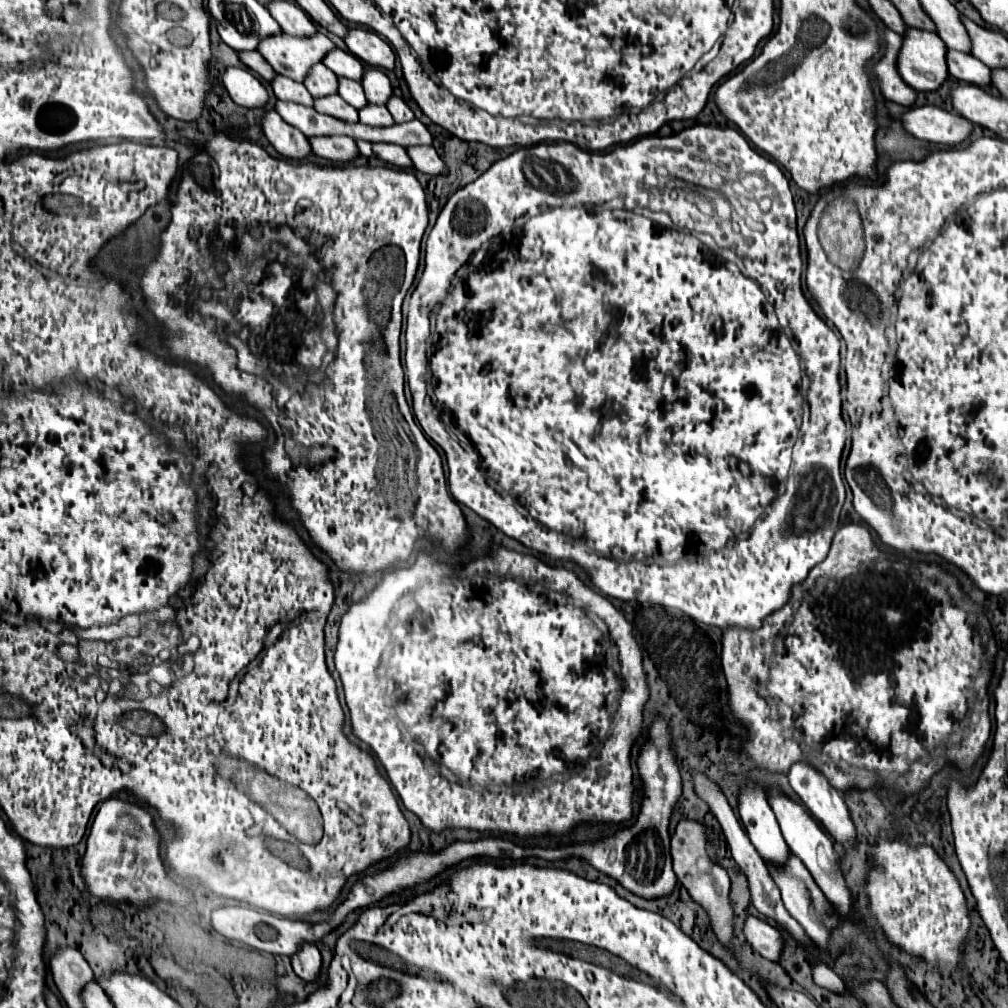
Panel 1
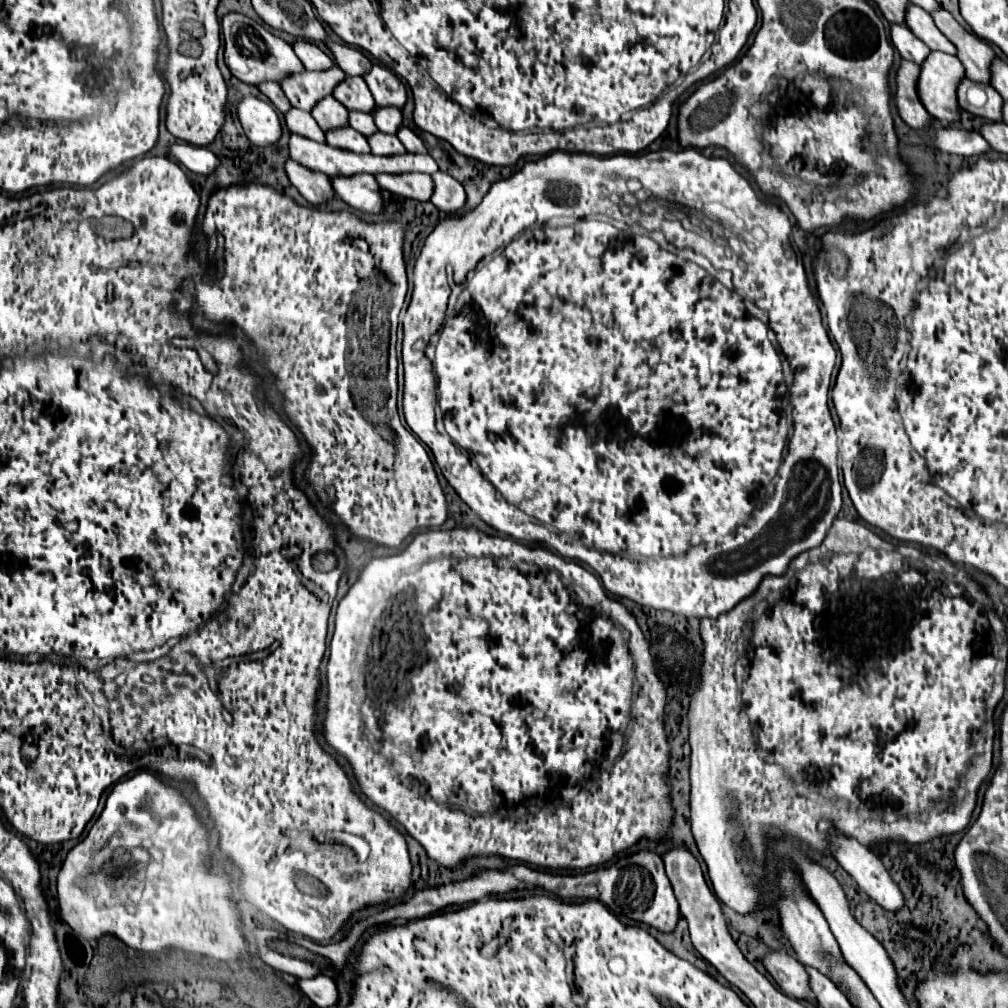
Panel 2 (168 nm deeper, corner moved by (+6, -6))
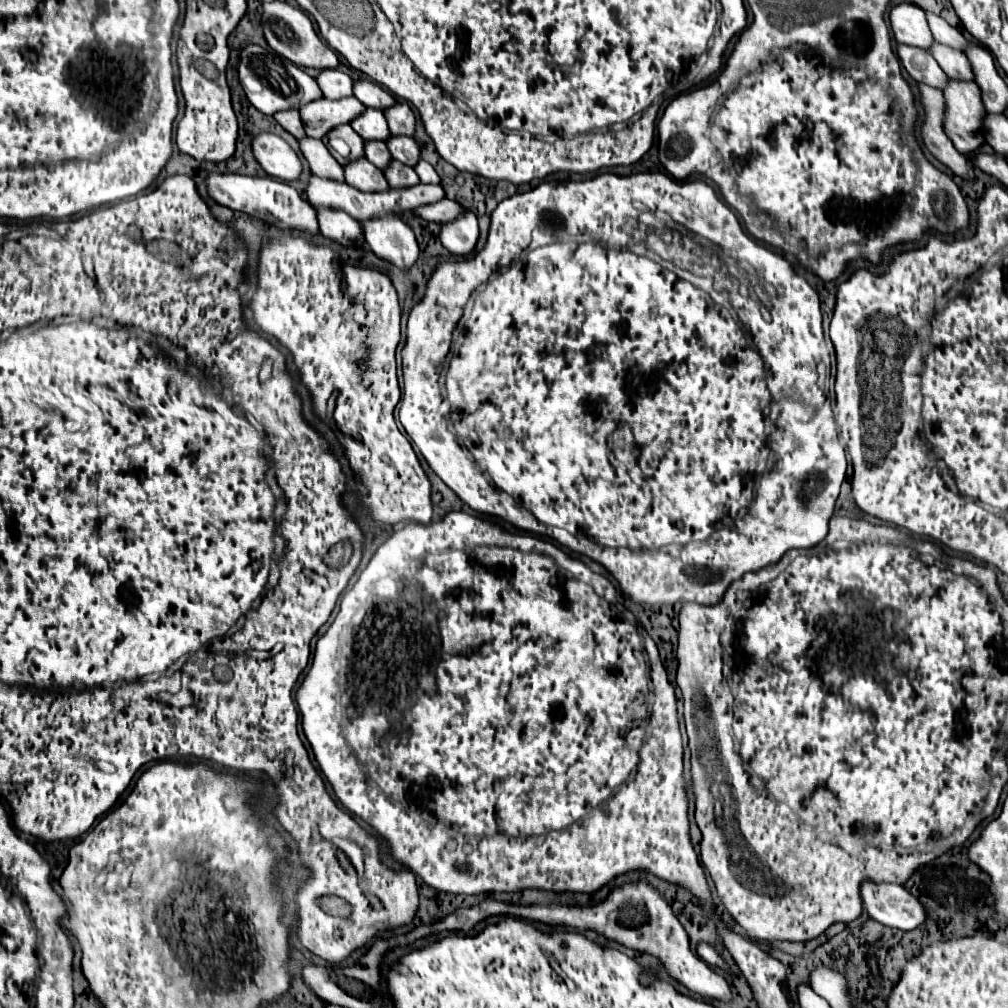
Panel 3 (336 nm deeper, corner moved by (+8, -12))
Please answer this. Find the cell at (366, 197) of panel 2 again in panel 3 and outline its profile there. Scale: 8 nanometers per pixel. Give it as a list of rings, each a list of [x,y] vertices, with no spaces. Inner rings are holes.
[[[397,216],[363,222],[363,232],[369,248],[377,258],[399,270],[411,270],[419,258],[419,246],[413,230]]]

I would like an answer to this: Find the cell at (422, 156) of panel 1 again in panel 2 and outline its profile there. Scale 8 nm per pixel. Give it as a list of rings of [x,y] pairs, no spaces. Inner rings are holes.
[[[435,172],[433,178],[433,196],[431,202],[441,210],[441,212],[455,212],[459,214],[463,210],[465,204],[465,190],[461,186],[461,182],[457,182],[453,176],[449,176],[447,172]]]

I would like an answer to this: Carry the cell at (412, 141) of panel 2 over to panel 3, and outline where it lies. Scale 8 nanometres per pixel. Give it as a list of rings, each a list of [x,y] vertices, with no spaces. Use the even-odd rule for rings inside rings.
[[[419,160],[419,164],[415,166],[415,172],[421,178],[421,182],[425,182],[425,184],[441,184],[439,174],[435,172],[435,168],[425,160]]]

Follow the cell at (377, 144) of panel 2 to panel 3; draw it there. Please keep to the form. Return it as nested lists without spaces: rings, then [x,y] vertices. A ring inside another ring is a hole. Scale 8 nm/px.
[[[397,160],[391,162],[391,166],[385,170],[385,176],[389,180],[389,186],[393,186],[393,188],[417,186],[417,182],[421,182],[413,168],[409,168],[409,166],[405,166],[405,164],[397,162]]]

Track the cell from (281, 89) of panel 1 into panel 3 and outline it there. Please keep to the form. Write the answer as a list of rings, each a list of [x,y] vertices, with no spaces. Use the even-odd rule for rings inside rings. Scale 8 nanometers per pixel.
[[[303,138],[299,140],[301,152],[307,158],[311,172],[321,176],[321,178],[333,178],[333,180],[345,180],[343,176],[343,168],[339,166],[339,162],[329,154],[327,146],[321,140],[315,138]]]

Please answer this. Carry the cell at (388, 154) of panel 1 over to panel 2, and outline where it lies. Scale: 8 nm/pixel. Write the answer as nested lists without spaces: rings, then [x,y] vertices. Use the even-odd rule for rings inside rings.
[[[411,172],[411,174],[399,174],[399,176],[389,176],[389,174],[379,174],[375,176],[377,184],[397,196],[403,198],[413,198],[413,200],[429,200],[433,194],[433,180],[427,174]]]

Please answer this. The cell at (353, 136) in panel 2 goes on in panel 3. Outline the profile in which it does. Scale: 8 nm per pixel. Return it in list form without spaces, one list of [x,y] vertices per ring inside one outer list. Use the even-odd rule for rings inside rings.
[[[367,158],[349,162],[345,166],[345,180],[351,186],[357,186],[357,190],[365,190],[365,192],[389,190],[389,184],[385,182],[385,174],[377,170],[377,166],[373,166]]]

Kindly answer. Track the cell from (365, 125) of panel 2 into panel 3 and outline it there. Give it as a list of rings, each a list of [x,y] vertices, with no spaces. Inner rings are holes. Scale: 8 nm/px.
[[[365,142],[365,154],[367,154],[367,160],[375,164],[379,170],[385,170],[385,166],[389,166],[393,158],[389,154],[389,148],[383,142]]]

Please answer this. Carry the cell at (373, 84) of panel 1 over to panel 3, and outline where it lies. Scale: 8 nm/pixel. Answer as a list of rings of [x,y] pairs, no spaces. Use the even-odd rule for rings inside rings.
[[[391,136],[389,142],[389,152],[395,160],[399,162],[405,162],[405,166],[415,166],[421,156],[419,156],[419,144],[413,140],[413,138],[407,138],[407,136]]]

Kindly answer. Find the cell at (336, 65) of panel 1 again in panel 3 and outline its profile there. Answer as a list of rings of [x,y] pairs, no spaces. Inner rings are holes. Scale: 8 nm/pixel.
[[[367,108],[359,118],[353,120],[351,128],[367,142],[371,140],[379,140],[385,142],[385,138],[389,138],[389,126],[385,122],[385,114],[381,110],[371,110]]]

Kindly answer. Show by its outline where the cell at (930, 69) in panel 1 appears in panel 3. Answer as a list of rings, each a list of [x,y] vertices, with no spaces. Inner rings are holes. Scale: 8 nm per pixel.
[[[949,80],[943,94],[947,100],[947,136],[961,154],[975,154],[985,144],[985,136],[981,134],[981,114],[985,114],[985,106],[979,86],[975,82]]]

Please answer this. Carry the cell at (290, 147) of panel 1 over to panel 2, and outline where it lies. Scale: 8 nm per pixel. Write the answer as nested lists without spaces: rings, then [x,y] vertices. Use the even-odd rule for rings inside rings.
[[[285,158],[283,168],[289,176],[289,182],[311,204],[327,202],[333,196],[331,182],[327,176],[323,176],[323,172],[311,172],[311,168],[303,168],[303,164],[295,164],[295,160],[291,158]]]

